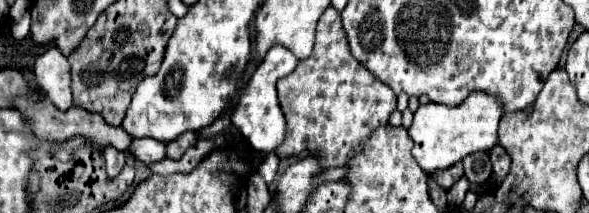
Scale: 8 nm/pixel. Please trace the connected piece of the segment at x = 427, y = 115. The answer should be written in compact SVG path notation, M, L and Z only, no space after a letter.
M472 92L460 106L444 106L436 102L420 104L420 108L414 112L414 122L408 128L414 148L412 156L420 164L424 172L444 170L452 164L460 162L464 156L472 152L490 150L498 144L498 124L504 116L504 106L496 96L488 96L486 92Z

